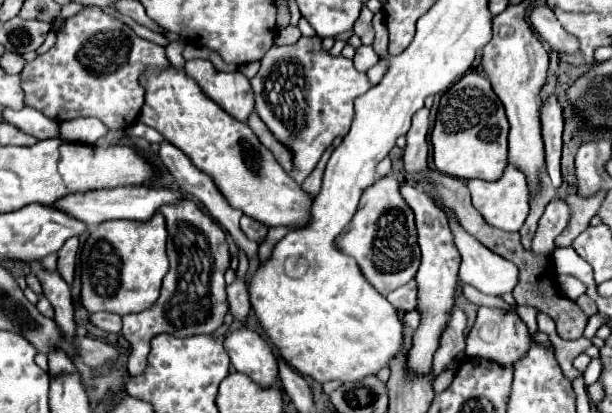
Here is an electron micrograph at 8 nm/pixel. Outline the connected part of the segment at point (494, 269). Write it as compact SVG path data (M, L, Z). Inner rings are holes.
M450 219L450 229L454 235L454 243L462 255L462 265L460 265L460 281L468 283L472 287L476 287L478 291L486 293L486 295L502 295L502 293L510 293L514 289L514 285L518 283L518 267L514 263L510 263L508 259L500 259L500 255L492 253L488 247L484 247L478 239L474 239L472 235L468 235L464 231L464 227L460 227L460 223L456 219Z

